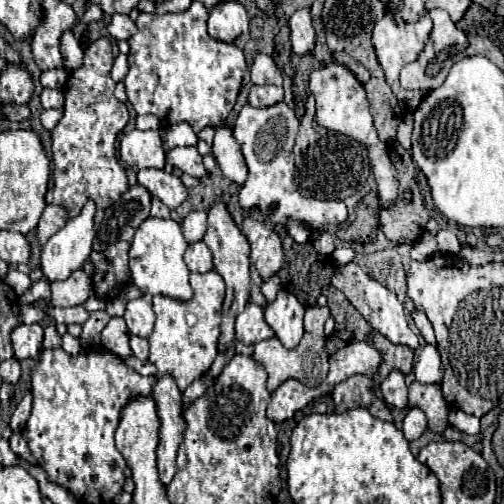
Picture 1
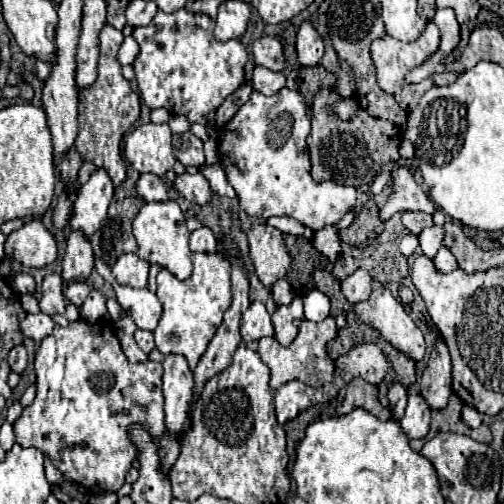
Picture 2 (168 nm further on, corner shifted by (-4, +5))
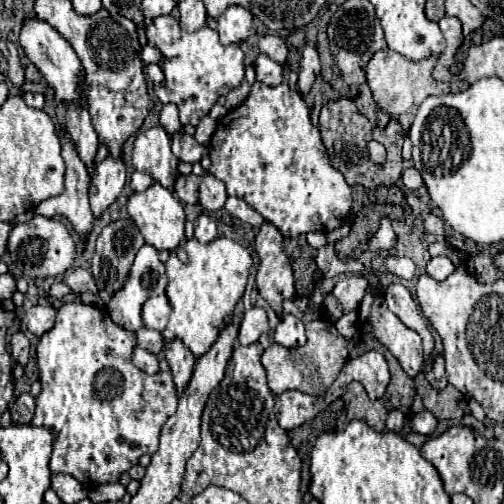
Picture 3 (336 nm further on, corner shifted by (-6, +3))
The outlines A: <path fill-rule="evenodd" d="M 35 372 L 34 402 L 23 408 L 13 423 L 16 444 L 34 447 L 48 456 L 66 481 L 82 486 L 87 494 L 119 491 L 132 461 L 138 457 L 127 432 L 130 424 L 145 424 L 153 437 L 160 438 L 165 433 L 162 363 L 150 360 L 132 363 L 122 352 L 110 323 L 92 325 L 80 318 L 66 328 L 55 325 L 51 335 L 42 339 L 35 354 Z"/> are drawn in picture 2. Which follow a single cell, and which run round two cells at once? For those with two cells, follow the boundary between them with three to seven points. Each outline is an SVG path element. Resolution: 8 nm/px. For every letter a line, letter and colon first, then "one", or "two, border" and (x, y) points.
A: one

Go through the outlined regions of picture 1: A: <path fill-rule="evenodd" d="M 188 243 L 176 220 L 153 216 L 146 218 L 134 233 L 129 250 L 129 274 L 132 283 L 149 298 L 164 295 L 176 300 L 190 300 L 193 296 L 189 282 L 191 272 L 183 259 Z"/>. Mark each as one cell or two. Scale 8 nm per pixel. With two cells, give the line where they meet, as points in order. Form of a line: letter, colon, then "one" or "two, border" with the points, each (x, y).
A: one

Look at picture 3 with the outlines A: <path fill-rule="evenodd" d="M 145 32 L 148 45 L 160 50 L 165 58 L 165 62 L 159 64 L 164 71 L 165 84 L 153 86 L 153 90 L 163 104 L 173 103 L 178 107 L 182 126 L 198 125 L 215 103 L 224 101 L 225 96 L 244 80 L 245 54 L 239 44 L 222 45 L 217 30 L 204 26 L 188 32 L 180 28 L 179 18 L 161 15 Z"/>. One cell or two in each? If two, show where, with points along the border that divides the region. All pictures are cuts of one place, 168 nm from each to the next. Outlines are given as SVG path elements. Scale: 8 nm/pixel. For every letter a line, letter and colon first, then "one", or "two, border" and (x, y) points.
A: one

